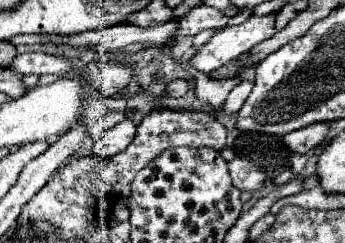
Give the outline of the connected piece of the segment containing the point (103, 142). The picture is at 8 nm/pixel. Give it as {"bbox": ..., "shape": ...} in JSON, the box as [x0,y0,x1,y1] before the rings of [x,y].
{"bbox":[93,119,135,159],"shape":[[[123,119],[121,123],[103,133],[103,137],[93,147],[93,153],[103,159],[109,159],[119,151],[123,151],[131,143],[133,135],[135,135],[135,123],[131,119]]]}

